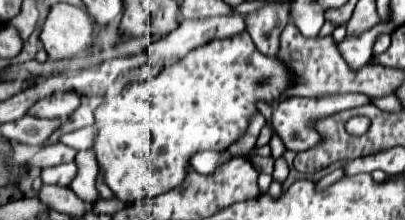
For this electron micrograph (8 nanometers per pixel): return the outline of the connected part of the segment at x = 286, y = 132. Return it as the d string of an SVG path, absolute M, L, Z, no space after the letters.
M339 94L339 96L325 96L325 98L291 98L291 100L283 100L275 110L273 110L273 116L271 116L271 124L277 132L277 136L283 140L285 148L287 150L293 150L293 152L301 152L301 150L307 150L311 146L315 146L319 140L311 138L313 132L315 132L315 122L321 120L321 118L327 118L335 112L341 112L341 110L349 110L349 108L357 108L357 106L363 106L363 104L369 104L369 98L365 94Z

